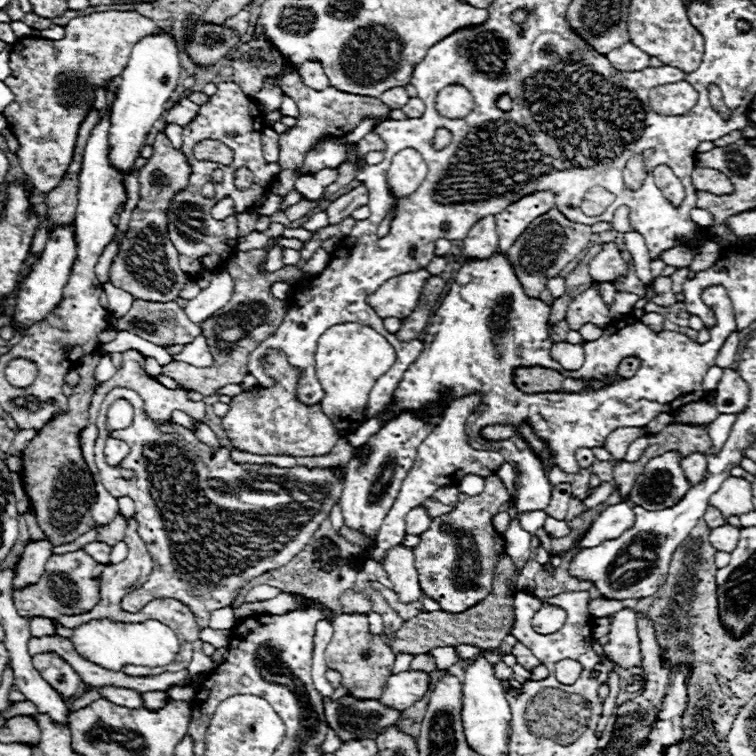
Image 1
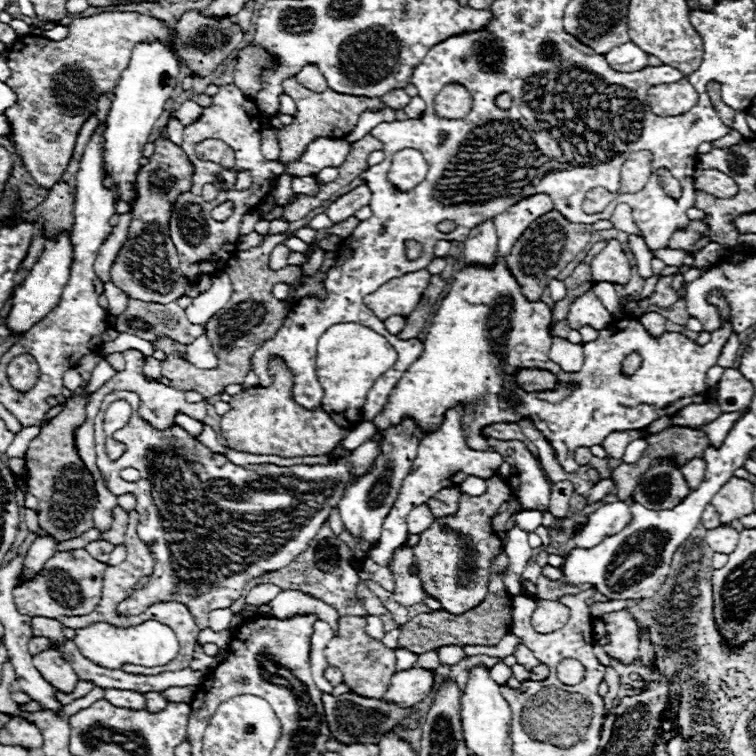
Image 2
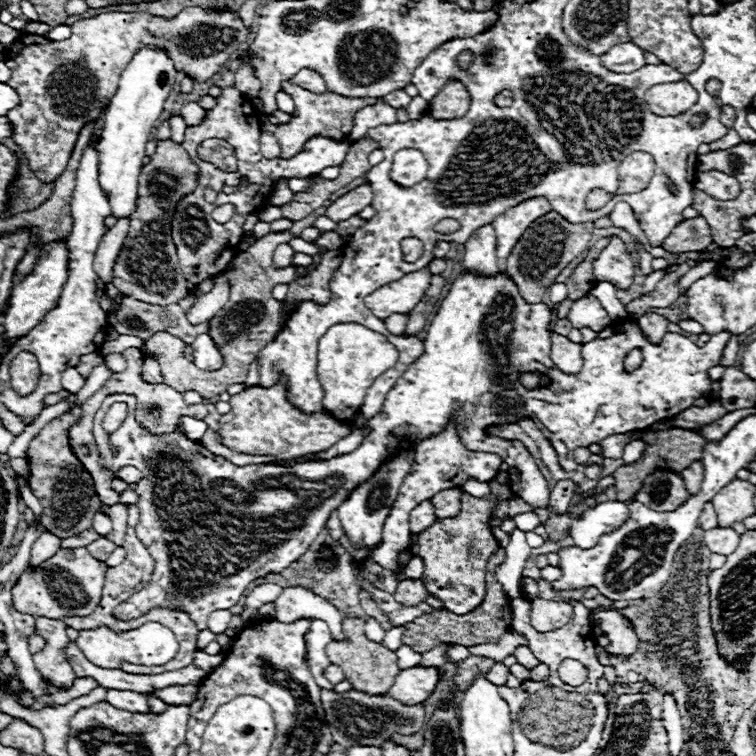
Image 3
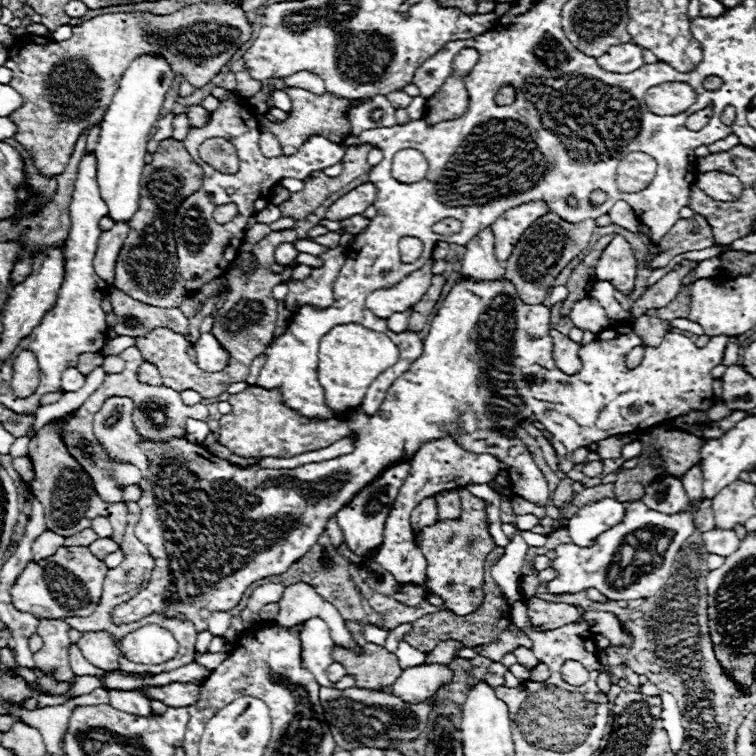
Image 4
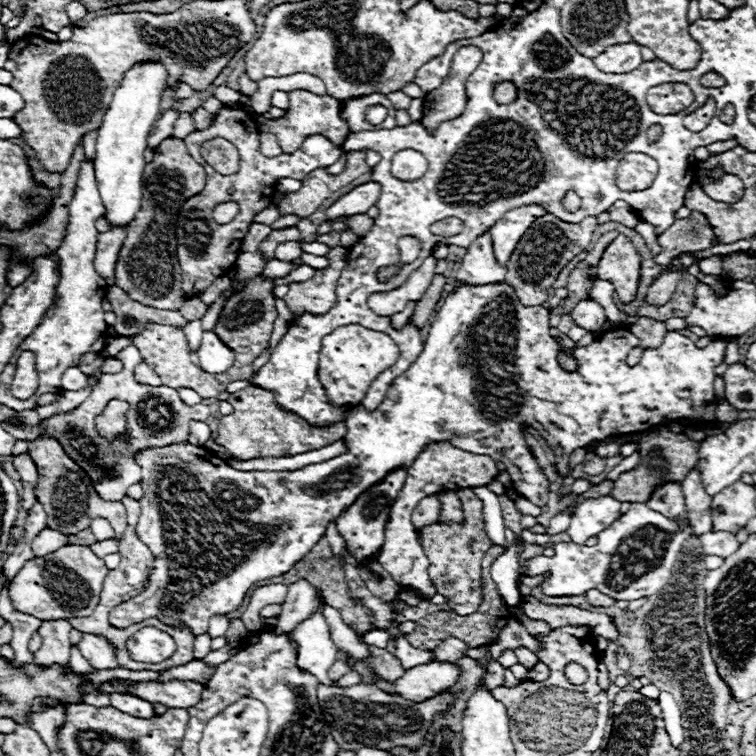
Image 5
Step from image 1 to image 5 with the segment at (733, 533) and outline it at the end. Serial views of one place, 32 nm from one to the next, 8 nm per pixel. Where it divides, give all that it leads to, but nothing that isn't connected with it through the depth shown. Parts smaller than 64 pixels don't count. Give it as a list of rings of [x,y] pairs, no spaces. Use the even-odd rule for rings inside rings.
[[[706,532],[704,536],[700,536],[700,542],[706,556],[720,556],[720,558],[732,556],[732,552],[736,552],[736,548],[740,546],[736,536],[728,532]]]

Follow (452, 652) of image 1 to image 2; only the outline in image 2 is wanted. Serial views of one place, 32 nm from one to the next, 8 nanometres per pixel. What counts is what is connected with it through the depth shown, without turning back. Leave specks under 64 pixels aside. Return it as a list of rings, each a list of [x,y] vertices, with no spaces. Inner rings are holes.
[[[444,646],[440,648],[440,660],[442,664],[458,664],[460,660],[464,660],[466,652],[462,646]]]

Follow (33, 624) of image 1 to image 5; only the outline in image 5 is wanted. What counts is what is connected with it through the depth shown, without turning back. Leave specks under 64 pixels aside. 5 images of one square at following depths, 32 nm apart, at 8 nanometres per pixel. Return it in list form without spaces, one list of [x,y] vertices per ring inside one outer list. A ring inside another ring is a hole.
[[[42,620],[38,634],[42,636],[42,646],[34,654],[34,662],[40,666],[60,664],[66,666],[70,660],[70,630],[72,624],[68,620]]]

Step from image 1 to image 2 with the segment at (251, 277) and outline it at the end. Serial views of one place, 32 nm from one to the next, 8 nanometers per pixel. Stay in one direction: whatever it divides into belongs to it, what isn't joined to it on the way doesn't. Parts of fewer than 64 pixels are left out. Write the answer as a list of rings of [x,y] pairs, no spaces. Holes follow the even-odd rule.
[[[272,234],[266,236],[264,242],[256,248],[244,250],[244,252],[236,252],[228,266],[224,268],[224,272],[228,272],[230,280],[232,280],[232,296],[228,300],[228,304],[218,310],[208,322],[206,322],[206,336],[212,342],[212,348],[220,360],[220,366],[214,369],[200,369],[186,360],[182,359],[177,351],[175,351],[175,342],[165,336],[159,336],[156,341],[152,342],[153,346],[165,353],[165,362],[162,361],[162,376],[170,380],[172,388],[180,388],[180,390],[196,390],[200,392],[204,398],[216,396],[220,392],[224,392],[224,388],[228,384],[242,384],[248,370],[250,370],[250,362],[252,362],[252,352],[256,352],[256,348],[260,348],[260,344],[264,344],[264,340],[270,340],[280,324],[284,322],[286,312],[290,312],[290,304],[276,300],[272,296],[272,286],[278,283],[293,284],[302,278],[302,270],[299,266],[289,265],[289,268],[282,270],[270,270],[270,252],[274,250],[274,246],[278,246],[280,242],[284,242],[286,238],[290,238],[288,234]]]

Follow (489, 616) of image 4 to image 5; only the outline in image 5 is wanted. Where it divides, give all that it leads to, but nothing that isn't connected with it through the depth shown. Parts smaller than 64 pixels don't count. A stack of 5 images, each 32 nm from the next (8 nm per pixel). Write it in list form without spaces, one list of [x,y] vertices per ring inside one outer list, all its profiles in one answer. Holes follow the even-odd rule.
[[[492,544],[492,550],[488,550],[486,556],[484,556],[484,584],[482,584],[482,602],[480,602],[480,608],[472,616],[456,616],[454,612],[434,612],[434,614],[418,620],[416,622],[416,630],[406,636],[408,642],[414,648],[432,650],[432,648],[436,648],[446,638],[458,638],[458,640],[466,642],[470,648],[484,646],[484,644],[494,644],[498,640],[498,634],[502,632],[502,628],[510,620],[510,610],[504,604],[504,600],[500,598],[500,594],[496,590],[496,584],[490,578],[490,566],[496,560],[496,556],[500,556],[502,552],[504,552],[502,546]]]

